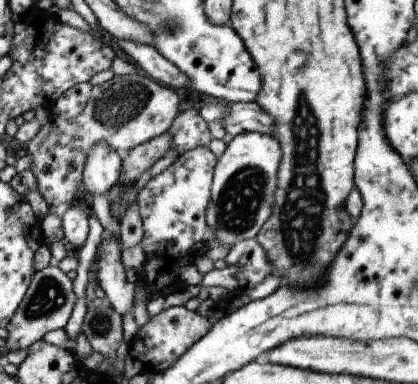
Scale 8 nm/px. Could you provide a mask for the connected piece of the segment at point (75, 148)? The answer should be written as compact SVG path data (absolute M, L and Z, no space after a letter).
M140 72L131 75L114 75L106 82L94 85L84 102L84 109L78 113L77 118L62 119L50 115L40 124L41 129L37 131L37 135L28 141L26 155L31 159L28 169L35 176L37 192L49 206L76 201L82 190L85 155L93 145L107 143L111 149L124 154L136 145L168 131L172 119L175 119L181 111L179 105L180 99L177 93Z

